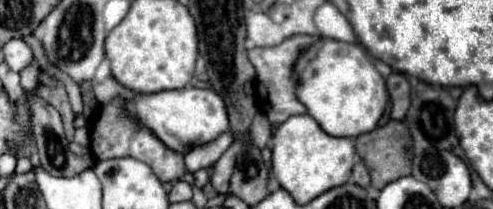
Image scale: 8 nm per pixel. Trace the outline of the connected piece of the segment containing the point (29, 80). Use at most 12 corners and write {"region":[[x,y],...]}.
{"region":[[37,58],[19,72],[23,90],[37,88],[39,66]]}

